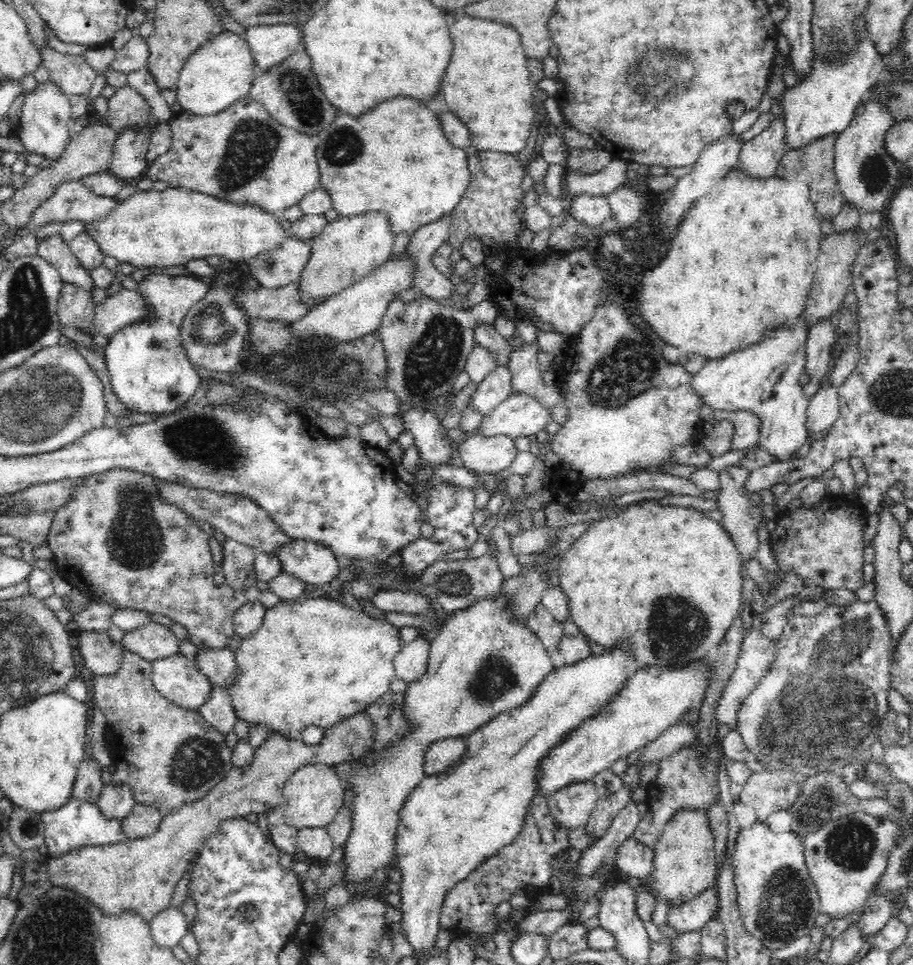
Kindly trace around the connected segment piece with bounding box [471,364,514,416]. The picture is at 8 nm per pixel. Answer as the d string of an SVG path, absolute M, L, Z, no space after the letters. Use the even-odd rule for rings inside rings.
M510 364L499 365L477 386L476 392L471 396L471 403L478 412L486 416L488 413L492 413L513 392Z

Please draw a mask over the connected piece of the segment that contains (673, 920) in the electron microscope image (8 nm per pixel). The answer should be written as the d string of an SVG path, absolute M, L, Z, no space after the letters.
M709 888L689 902L670 905L665 928L671 928L676 934L699 931L708 919L717 915L719 915L719 895L717 890Z

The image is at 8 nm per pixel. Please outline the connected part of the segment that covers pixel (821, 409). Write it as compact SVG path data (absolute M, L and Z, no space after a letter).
M832 379L829 382L822 384L817 394L809 398L807 407L807 426L809 433L828 431L832 424L838 419L840 413L838 387L832 385Z

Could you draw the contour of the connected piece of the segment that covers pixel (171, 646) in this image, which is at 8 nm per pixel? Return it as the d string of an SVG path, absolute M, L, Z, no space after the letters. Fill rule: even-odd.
M150 623L138 630L125 633L121 644L146 660L158 660L180 652L180 640L171 628L162 624Z

